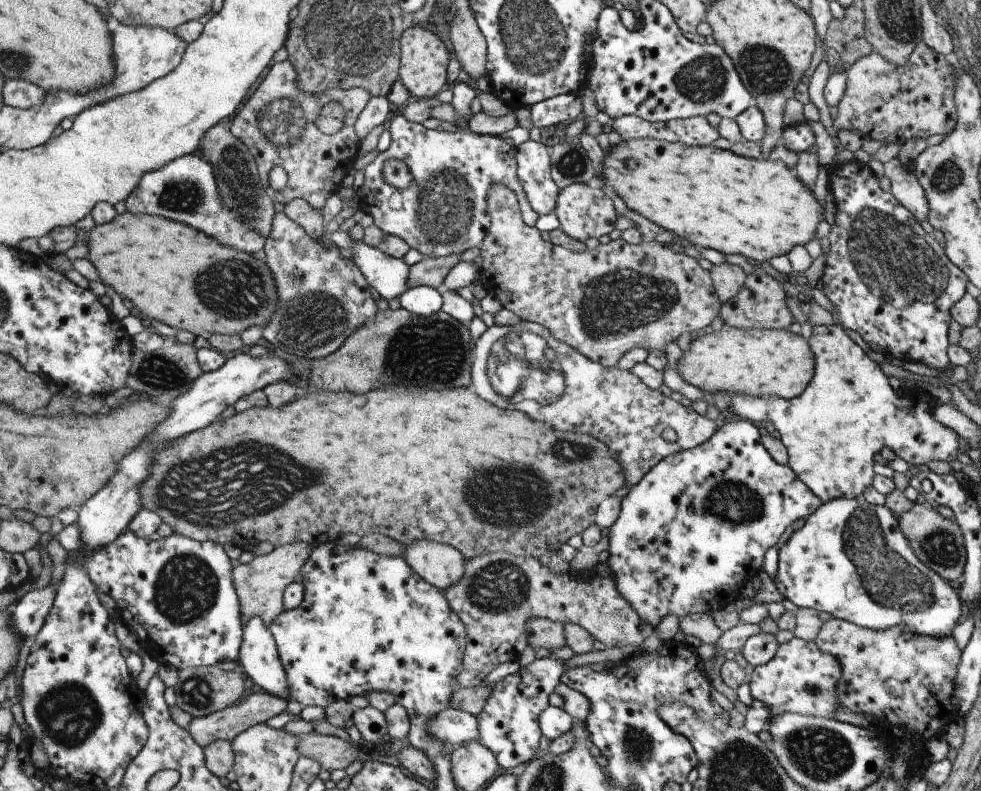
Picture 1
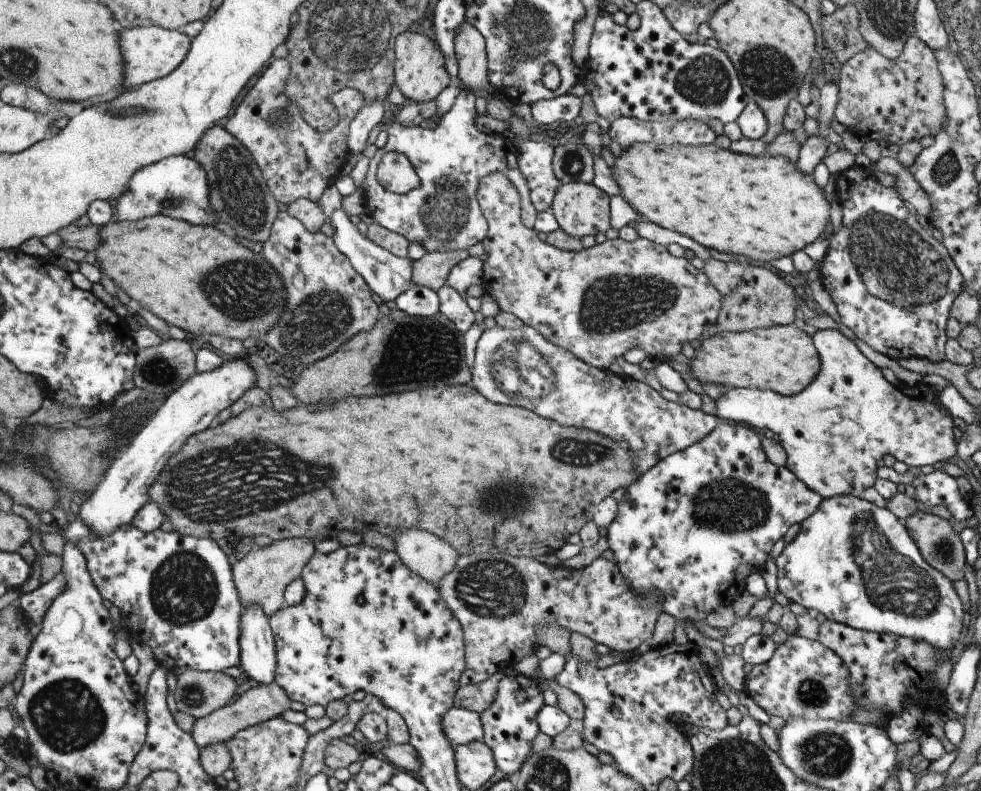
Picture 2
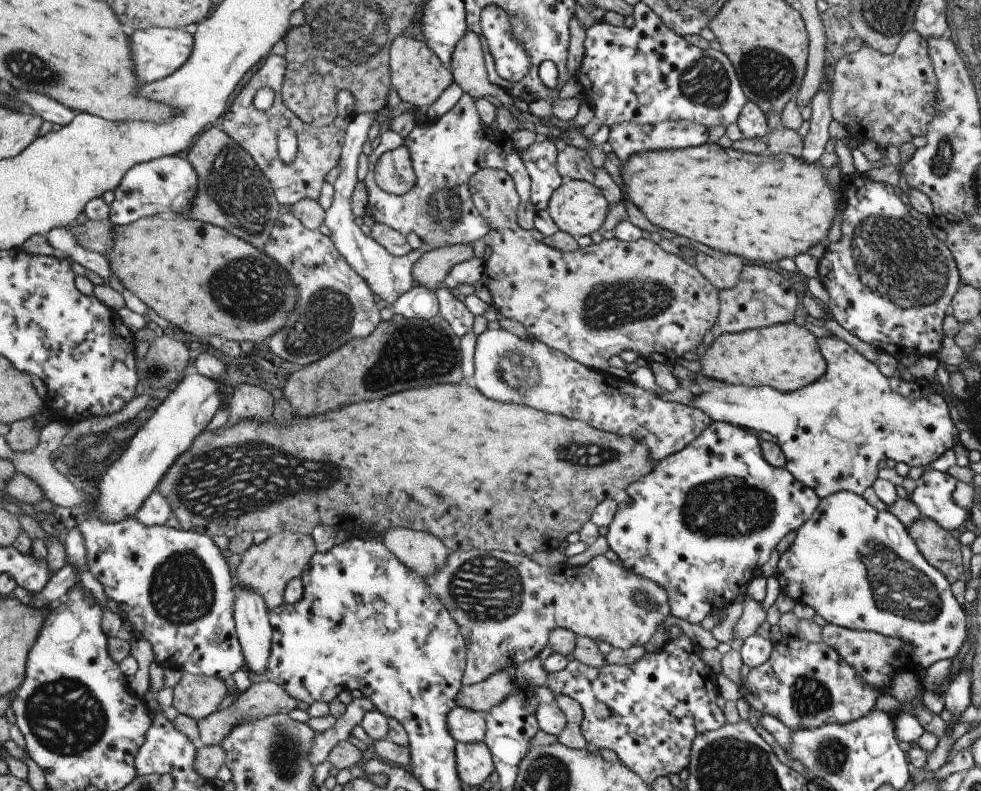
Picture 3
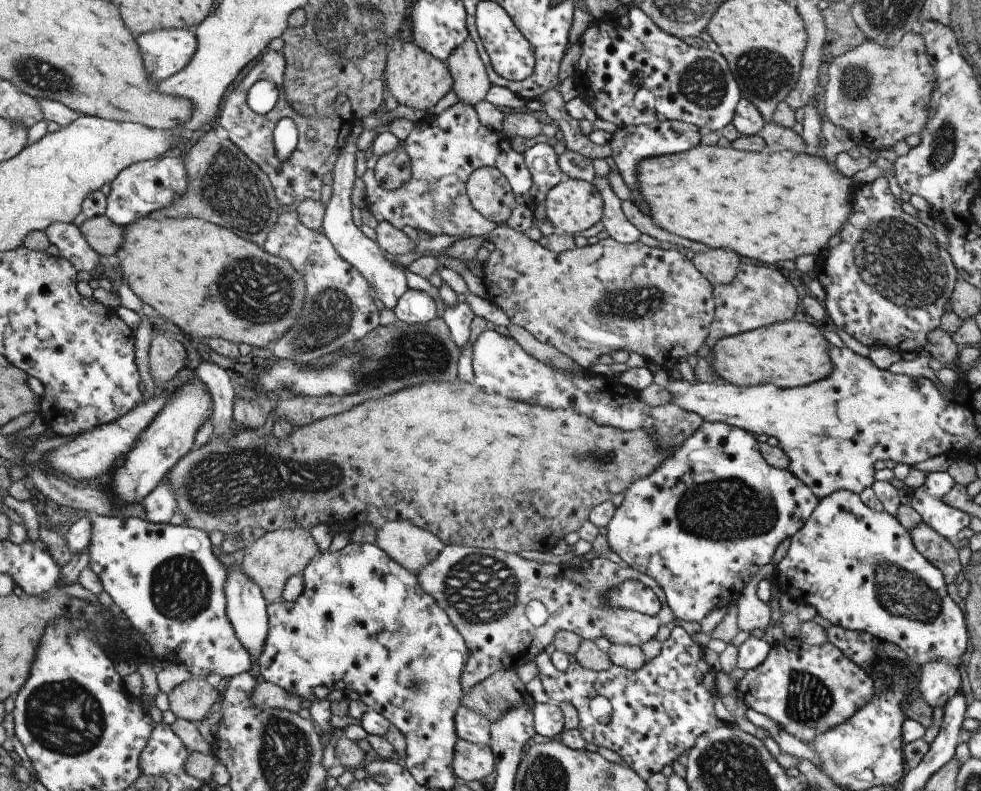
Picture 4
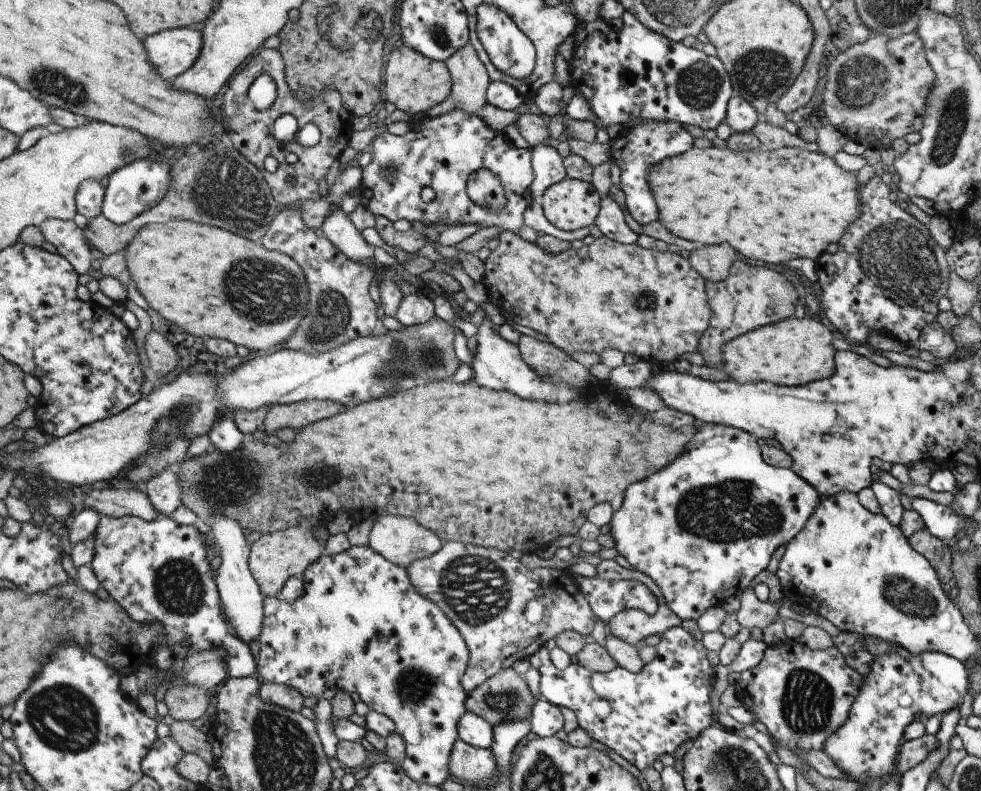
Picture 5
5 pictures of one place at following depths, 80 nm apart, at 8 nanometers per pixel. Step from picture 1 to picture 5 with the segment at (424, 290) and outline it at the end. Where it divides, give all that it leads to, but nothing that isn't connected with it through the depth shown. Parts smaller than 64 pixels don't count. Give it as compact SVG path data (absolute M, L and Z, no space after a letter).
M422 291L402 295L394 314L402 326L420 325L433 316L432 295Z

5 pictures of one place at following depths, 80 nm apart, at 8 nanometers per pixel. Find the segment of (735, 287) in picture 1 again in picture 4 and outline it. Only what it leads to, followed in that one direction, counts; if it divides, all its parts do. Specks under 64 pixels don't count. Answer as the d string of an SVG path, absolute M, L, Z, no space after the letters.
M712 249L694 253L693 266L710 282L711 285L729 284L740 263L738 254L729 249Z

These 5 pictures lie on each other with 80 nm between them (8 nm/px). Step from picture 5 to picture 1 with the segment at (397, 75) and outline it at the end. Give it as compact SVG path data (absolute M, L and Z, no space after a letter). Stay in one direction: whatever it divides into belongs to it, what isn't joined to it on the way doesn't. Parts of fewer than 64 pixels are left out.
M418 25L406 28L400 36L398 48L400 62L397 70L398 79L409 94L418 99L426 99L435 97L446 87L446 66L451 52L433 32Z

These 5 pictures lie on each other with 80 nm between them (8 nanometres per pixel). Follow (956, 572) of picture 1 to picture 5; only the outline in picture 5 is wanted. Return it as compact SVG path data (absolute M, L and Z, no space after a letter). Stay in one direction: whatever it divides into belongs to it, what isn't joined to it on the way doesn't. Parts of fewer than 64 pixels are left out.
M919 527L911 536L908 536L908 543L913 550L931 563L940 583L945 584L953 578L949 546L935 538L925 527Z

